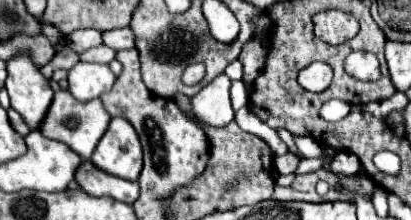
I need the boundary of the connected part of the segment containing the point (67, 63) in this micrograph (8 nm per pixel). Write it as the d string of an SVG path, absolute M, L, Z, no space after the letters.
M68 47L55 54L54 58L49 64L40 68L40 72L50 79L52 74L57 69L64 69L69 71L75 64L79 62L79 55Z

